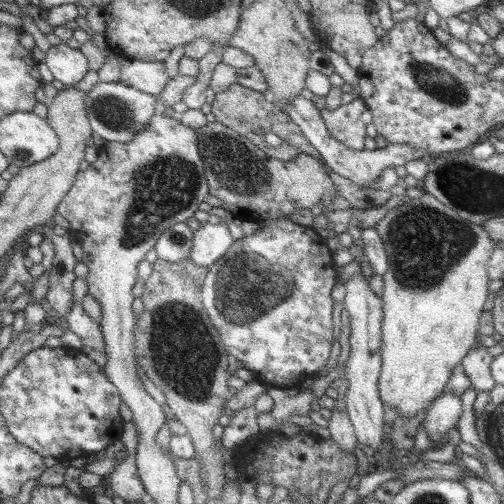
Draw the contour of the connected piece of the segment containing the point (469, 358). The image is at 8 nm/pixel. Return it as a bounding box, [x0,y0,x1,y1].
[462,347,495,392]

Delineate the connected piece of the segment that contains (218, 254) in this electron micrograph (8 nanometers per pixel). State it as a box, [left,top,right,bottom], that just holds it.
[189,223,234,267]

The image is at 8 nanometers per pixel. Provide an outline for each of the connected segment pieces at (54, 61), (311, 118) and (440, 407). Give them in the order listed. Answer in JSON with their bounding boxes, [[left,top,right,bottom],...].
[[45,42,89,88],[282,95,423,189],[422,392,462,444]]

